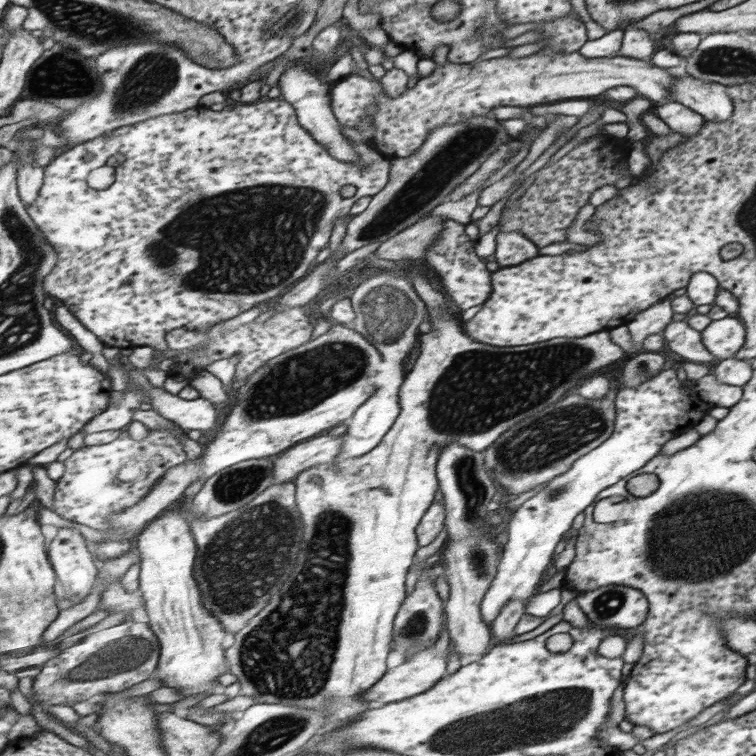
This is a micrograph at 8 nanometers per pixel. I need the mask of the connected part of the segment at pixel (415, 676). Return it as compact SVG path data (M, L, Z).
M443 609L441 610L441 615L443 615L443 630L439 632L439 636L437 636L438 640L432 644L432 648L417 651L417 653L413 653L409 659L405 659L403 663L387 669L383 677L378 682L375 682L375 685L371 686L370 690L365 690L363 694L359 694L359 697L361 697L363 701L367 701L368 708L377 708L387 704L387 702L395 702L425 692L425 690L431 688L431 685L435 684L437 680L441 680L441 678L446 675L445 652L447 652L451 643L447 632L447 618L445 617Z

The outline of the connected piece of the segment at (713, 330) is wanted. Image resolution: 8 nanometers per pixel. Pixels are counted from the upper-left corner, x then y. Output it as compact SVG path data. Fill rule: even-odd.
M727 316L710 323L700 332L701 343L705 349L723 360L733 357L745 344L746 327L745 324L734 316Z

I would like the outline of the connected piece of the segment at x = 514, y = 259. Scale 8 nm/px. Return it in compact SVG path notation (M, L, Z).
M517 230L497 232L495 236L495 262L499 267L512 267L530 258L537 257L538 247Z

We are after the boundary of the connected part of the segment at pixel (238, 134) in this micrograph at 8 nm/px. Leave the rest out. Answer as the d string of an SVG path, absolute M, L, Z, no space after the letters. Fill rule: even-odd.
M275 98L251 104L238 102L231 109L219 110L219 112L195 107L181 114L163 114L149 118L145 122L122 126L108 136L101 135L83 144L72 145L51 165L44 167L45 178L41 194L39 194L40 198L33 206L28 207L35 224L41 228L47 242L59 254L55 270L45 277L45 290L73 310L77 318L89 330L97 334L106 346L130 349L138 346L152 346L161 351L167 350L166 338L170 330L184 328L203 331L217 322L223 322L253 308L257 302L279 296L281 290L285 290L289 284L305 276L317 252L323 250L327 240L330 240L331 228L334 228L337 218L345 216L351 204L358 198L373 197L383 189L390 178L390 158L367 147L365 142L357 143L349 140L349 144L351 144L351 150L355 150L355 154L359 156L354 162L340 162L339 159L331 157L326 146L313 138L309 131L298 122L294 107L283 99ZM115 154L122 154L125 158L124 162L116 167L116 181L107 190L91 188L88 183L90 172L105 166L109 158ZM345 184L351 184L356 188L355 193L349 198L343 198L339 194L339 189ZM237 294L251 294L251 306L237 306Z

